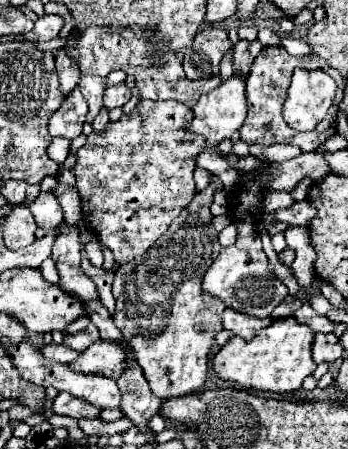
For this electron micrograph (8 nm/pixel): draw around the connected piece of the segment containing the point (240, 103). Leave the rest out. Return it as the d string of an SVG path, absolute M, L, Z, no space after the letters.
M233 71L233 75L223 81L219 87L215 87L213 91L205 93L197 105L193 107L193 121L189 125L189 129L193 133L199 133L207 139L207 149L209 147L217 147L223 139L229 139L233 135L233 131L237 131L247 115L247 101L245 101L245 77L241 77L239 71Z

